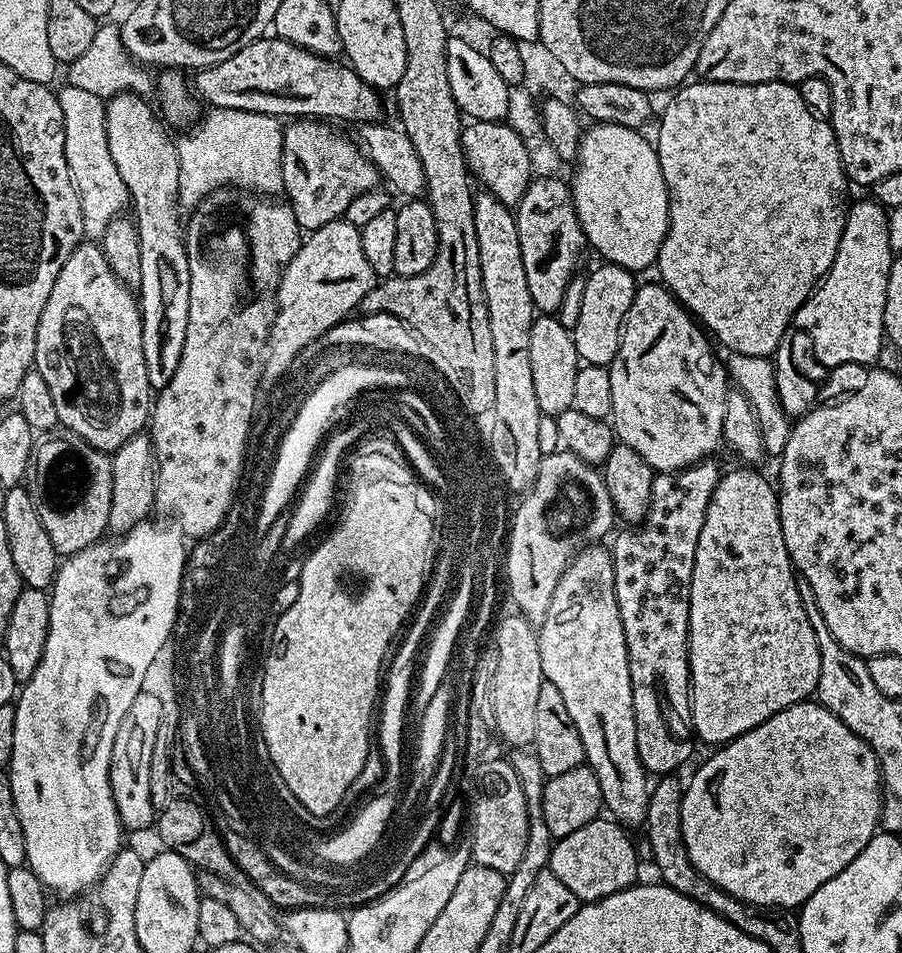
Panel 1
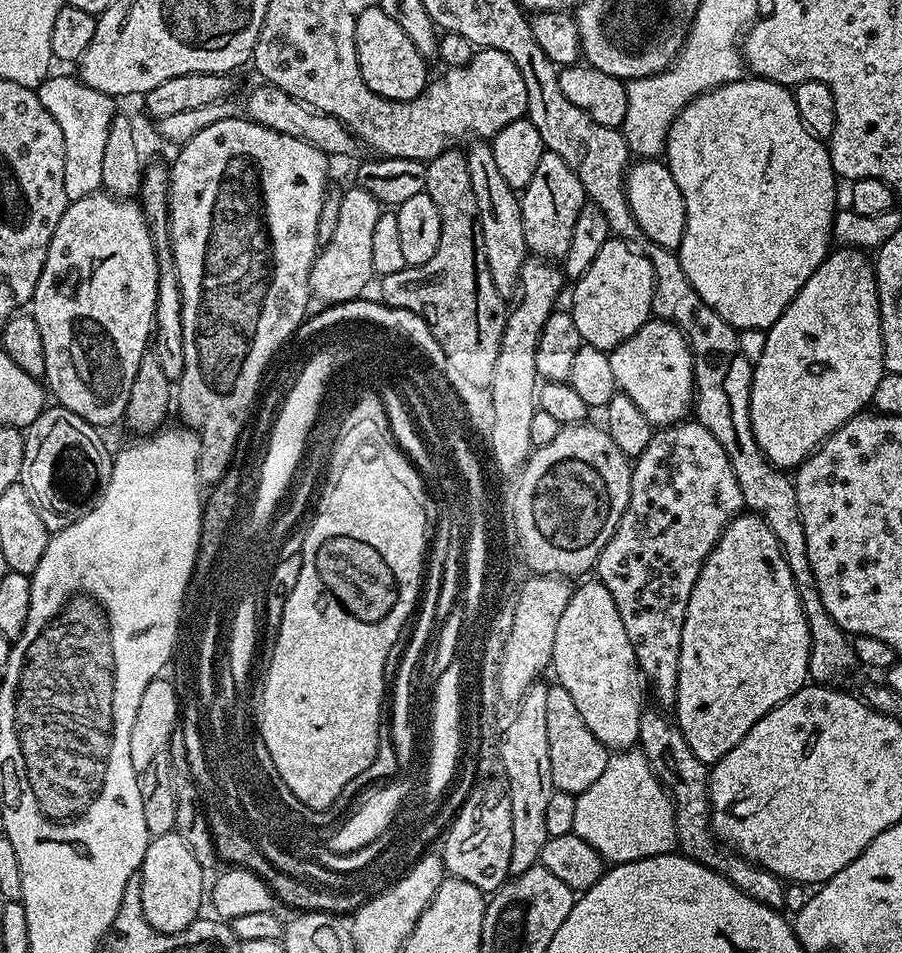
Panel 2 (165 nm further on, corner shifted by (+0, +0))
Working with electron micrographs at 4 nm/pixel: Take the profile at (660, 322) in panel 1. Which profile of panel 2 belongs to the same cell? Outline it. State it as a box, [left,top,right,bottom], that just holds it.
[609,319,695,427]

